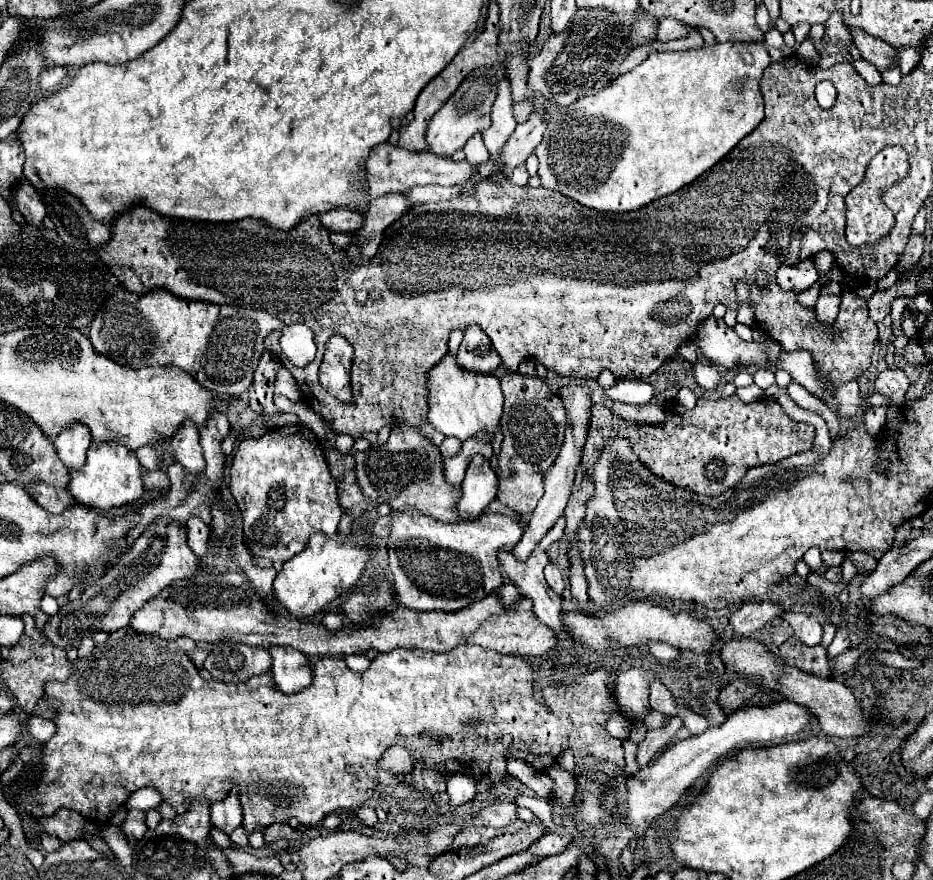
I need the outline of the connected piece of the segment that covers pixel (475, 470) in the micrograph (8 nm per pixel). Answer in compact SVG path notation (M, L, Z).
M477 454L463 480L463 496L459 500L459 514L463 518L479 516L497 496L497 474L491 468L489 460Z

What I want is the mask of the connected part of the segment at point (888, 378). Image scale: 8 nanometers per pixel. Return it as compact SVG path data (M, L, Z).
M885 370L875 380L875 392L889 396L893 406L903 404L907 388L909 388L909 378L903 370Z

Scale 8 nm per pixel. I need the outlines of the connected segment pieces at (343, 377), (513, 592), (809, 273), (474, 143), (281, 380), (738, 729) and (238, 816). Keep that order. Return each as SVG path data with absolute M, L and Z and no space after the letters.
M339 334L331 336L327 340L327 350L319 368L319 382L331 396L337 396L337 400L345 404L353 402L349 384L351 360L353 360L351 344Z
M503 584L501 590L499 590L499 596L501 596L501 600L503 600L505 606L513 606L521 598L519 590L513 584Z
M803 260L795 266L781 266L777 272L775 272L775 278L777 278L777 284L787 290L787 292L803 292L807 290L811 284L817 282L819 278L819 272L815 270L815 264L813 260Z
M475 134L467 144L465 144L465 154L467 154L467 160L473 164L473 166L479 166L483 160L487 160L487 156L489 156L489 152L487 152L487 148L485 148L485 144L483 144L483 138L481 138L481 134Z
M281 366L279 370L277 370L277 376L275 376L275 394L283 394L283 396L287 396L291 402L299 402L301 400L301 392L299 392L299 386L297 386L297 382L295 382L295 378L291 376L291 372L285 368L285 366Z
M781 700L773 706L751 706L747 710L737 710L721 726L709 728L699 736L691 736L687 740L677 742L675 746L667 748L655 764L651 762L647 768L643 768L639 774L627 780L629 800L627 800L627 820L635 826L637 836L647 830L649 822L663 812L667 812L677 800L687 792L687 788L701 778L719 758L729 756L733 750L743 748L745 744L769 744L775 740L781 740L785 736L793 736L799 730L803 730L809 724L809 710L805 706L799 706L789 700Z
M229 794L225 800L213 802L211 804L211 822L225 834L231 834L235 828L239 828L243 822L243 810L241 810L239 798L235 794Z

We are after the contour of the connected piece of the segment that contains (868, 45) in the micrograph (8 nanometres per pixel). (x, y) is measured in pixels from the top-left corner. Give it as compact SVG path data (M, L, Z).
M847 28L849 34L851 34L851 40L853 40L853 46L859 50L861 58L871 62L873 66L879 68L879 72L887 70L891 64L895 64L897 60L897 52L893 46L889 46L887 42L875 38L875 36L869 36L865 30L861 28Z

